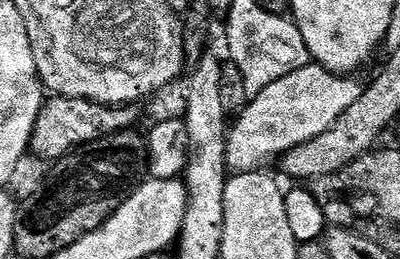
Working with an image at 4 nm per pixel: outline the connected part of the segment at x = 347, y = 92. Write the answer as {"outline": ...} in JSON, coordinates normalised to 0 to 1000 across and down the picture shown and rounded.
{"outline":[[[783,236],[770,259],[748,266],[738,282],[718,282],[718,297],[698,297],[698,313],[668,328],[668,344],[630,371],[613,425],[590,448],[593,479],[588,471],[580,479],[568,571],[570,656],[583,668],[653,660],[673,645],[670,629],[690,633],[740,568],[818,514],[868,436],[868,421],[878,421],[878,405],[898,390],[908,336],[888,309],[890,301],[883,297],[838,290],[800,243]]]}

